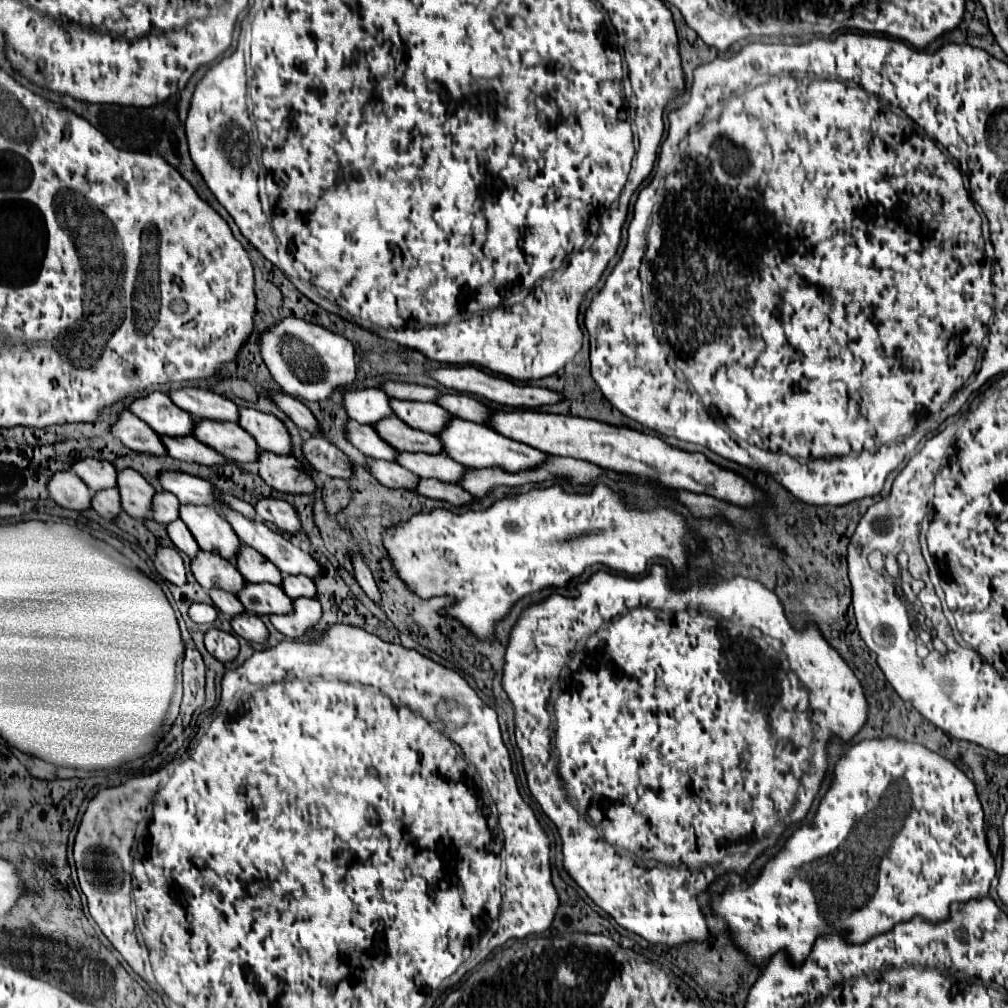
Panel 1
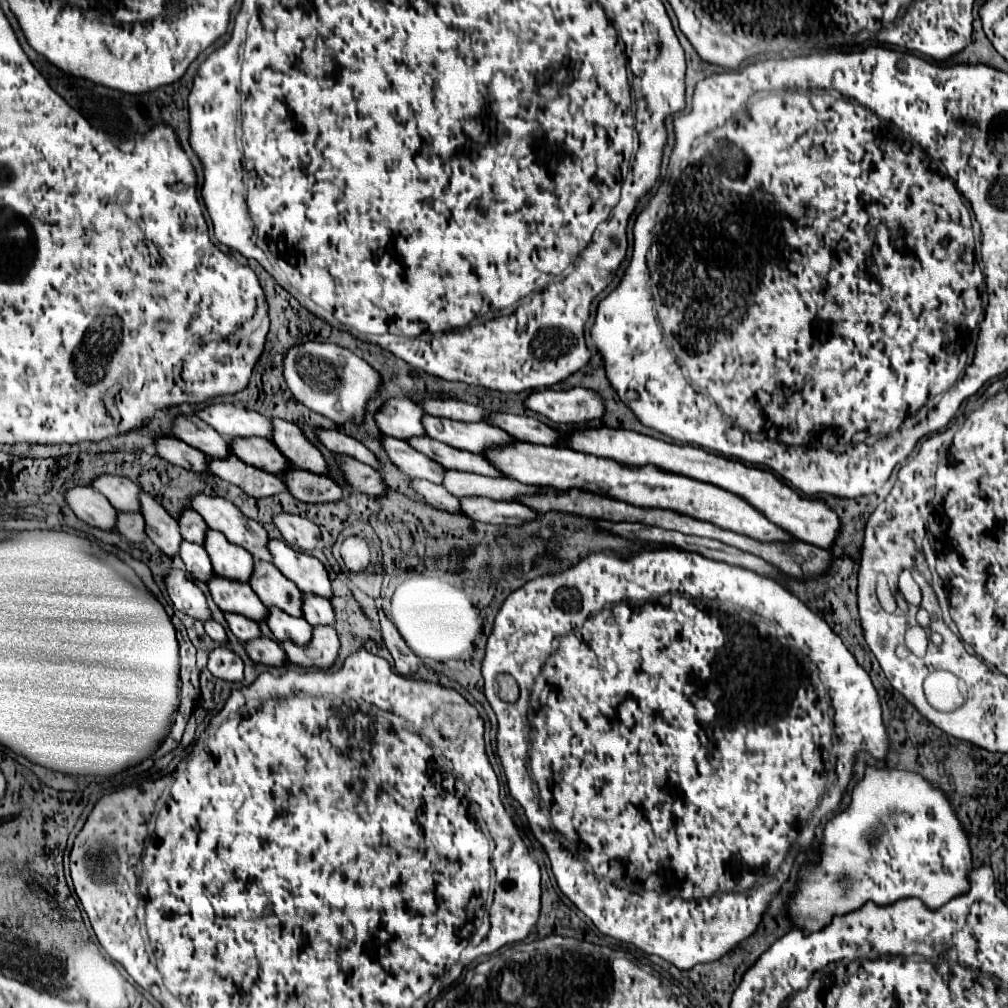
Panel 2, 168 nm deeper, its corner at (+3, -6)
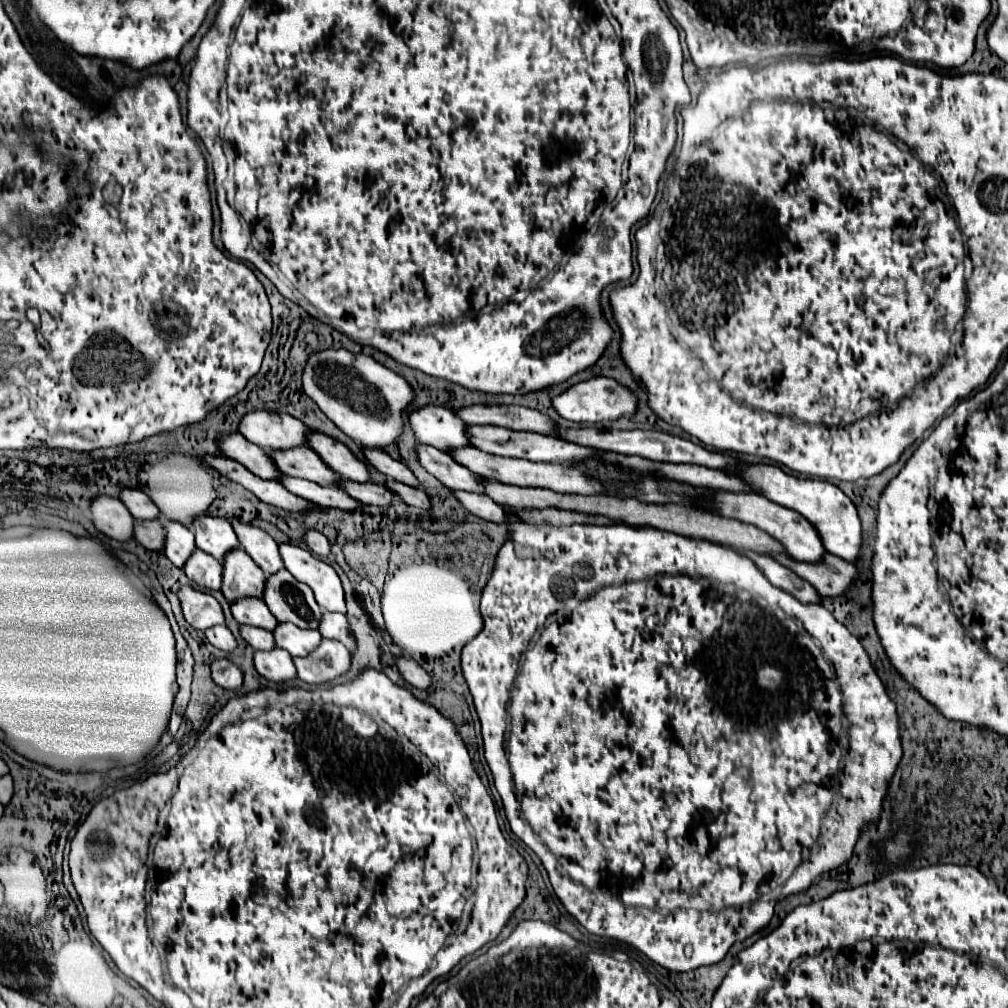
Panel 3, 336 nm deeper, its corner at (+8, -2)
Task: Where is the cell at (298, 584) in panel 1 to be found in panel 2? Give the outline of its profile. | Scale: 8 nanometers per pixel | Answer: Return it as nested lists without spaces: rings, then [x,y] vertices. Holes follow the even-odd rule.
[[[304,596],[302,610],[304,610],[304,618],[312,626],[334,626],[336,624],[336,612],[326,598]]]

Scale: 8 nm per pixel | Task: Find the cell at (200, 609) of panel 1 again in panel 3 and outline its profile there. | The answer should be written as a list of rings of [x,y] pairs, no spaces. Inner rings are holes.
[[[225,624],[207,628],[207,630],[205,630],[205,636],[207,636],[207,640],[209,640],[215,648],[219,648],[219,650],[223,650],[223,652],[233,652],[233,650],[237,648],[235,638],[233,638],[233,634],[229,632],[229,628],[227,628]]]

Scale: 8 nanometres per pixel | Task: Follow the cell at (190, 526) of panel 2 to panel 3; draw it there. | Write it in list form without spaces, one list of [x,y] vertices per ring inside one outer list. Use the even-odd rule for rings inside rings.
[[[197,516],[193,518],[193,532],[195,532],[195,544],[199,550],[211,554],[217,560],[223,560],[223,556],[239,548],[239,542],[233,534],[233,528],[225,518],[215,516]]]

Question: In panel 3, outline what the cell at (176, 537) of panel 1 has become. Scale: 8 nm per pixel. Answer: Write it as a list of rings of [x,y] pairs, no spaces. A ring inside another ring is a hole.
[[[195,550],[183,566],[183,572],[187,574],[191,582],[203,588],[211,588],[211,590],[221,588],[221,570],[223,570],[221,562],[205,554],[203,550]]]

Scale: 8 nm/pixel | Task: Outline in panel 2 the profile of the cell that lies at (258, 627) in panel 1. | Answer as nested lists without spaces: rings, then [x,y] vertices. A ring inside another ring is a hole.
[[[264,636],[248,642],[246,652],[254,662],[260,662],[260,664],[266,664],[266,666],[282,668],[286,664],[286,652],[282,650],[282,646],[276,640],[270,640],[270,638],[264,638]]]

